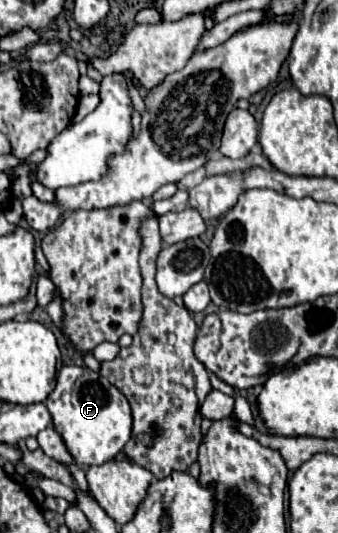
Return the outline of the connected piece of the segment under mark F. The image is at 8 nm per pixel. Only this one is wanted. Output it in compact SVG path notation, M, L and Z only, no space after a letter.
M62 365L58 383L46 399L46 407L52 413L54 429L78 465L102 465L114 459L130 439L132 413L128 399L88 367Z

